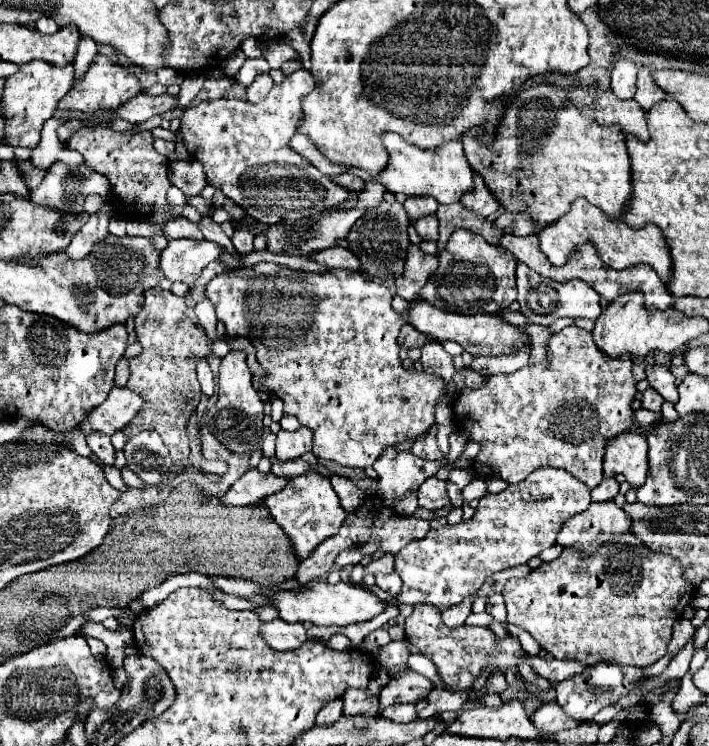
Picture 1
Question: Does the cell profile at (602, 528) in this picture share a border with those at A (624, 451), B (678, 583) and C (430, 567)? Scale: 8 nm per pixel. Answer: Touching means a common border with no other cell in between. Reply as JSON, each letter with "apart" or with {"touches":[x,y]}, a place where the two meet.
{"A":"apart","B":{"touches":[584,552]},"C":{"touches":[570,518]}}

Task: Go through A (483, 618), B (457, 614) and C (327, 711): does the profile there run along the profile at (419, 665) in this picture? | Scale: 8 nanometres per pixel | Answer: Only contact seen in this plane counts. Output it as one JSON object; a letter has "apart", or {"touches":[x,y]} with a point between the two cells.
{"A":"apart","B":"apart","C":"apart"}

